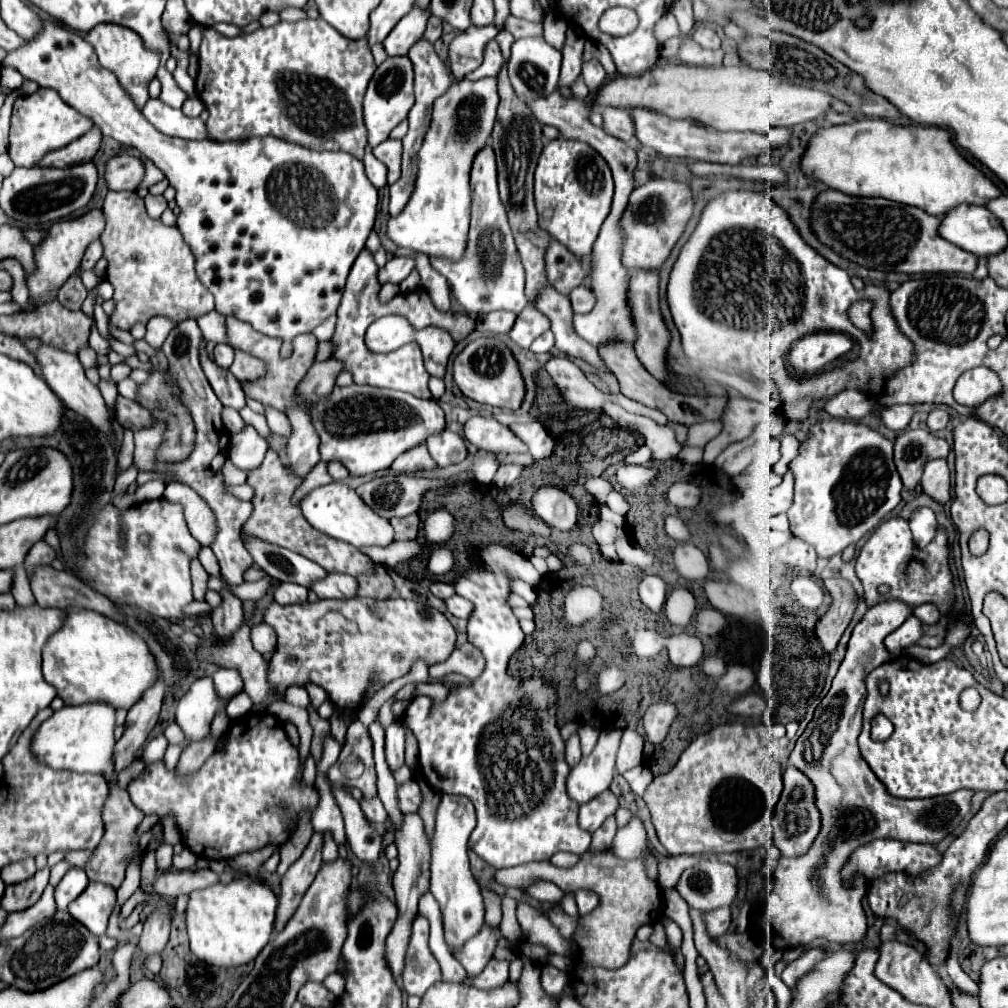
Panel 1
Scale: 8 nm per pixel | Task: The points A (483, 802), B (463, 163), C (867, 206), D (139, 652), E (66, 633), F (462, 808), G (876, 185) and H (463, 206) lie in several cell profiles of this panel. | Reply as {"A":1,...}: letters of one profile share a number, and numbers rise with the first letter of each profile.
{"A":1,"B":2,"C":3,"D":4,"E":4,"F":5,"G":6,"H":2}

